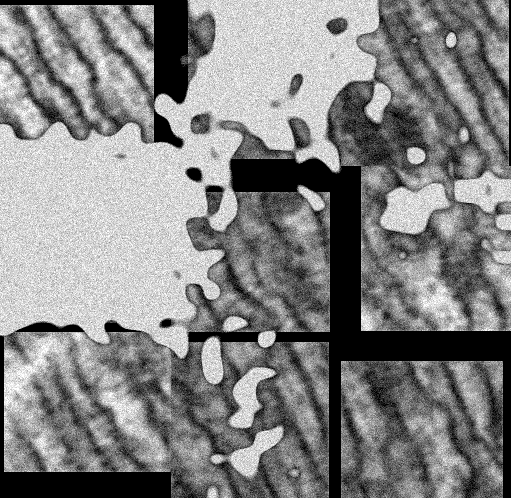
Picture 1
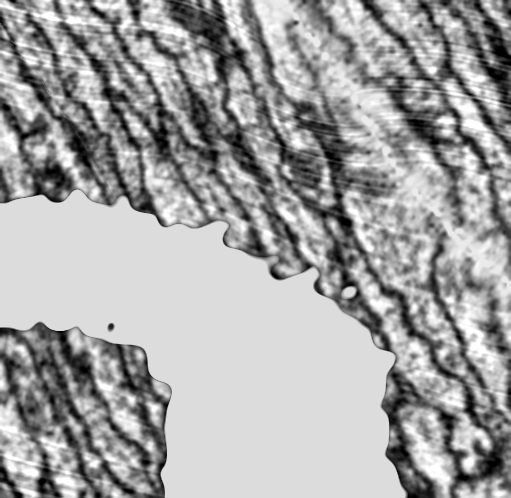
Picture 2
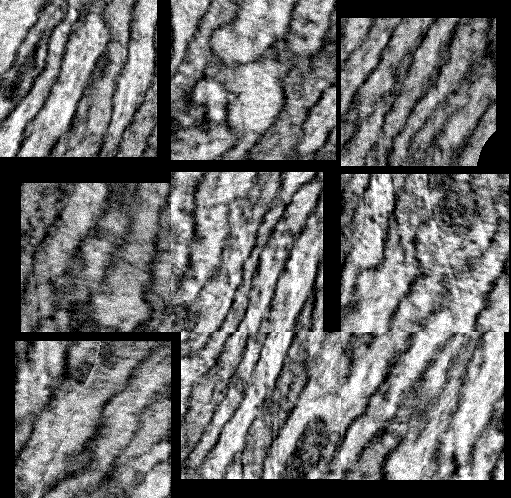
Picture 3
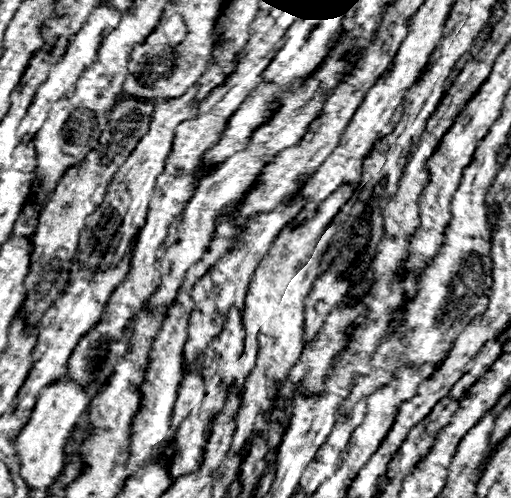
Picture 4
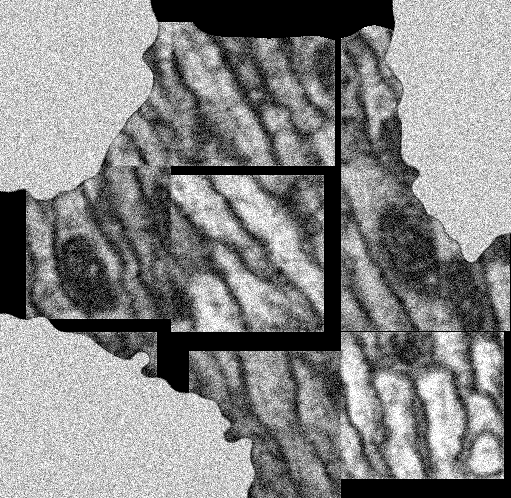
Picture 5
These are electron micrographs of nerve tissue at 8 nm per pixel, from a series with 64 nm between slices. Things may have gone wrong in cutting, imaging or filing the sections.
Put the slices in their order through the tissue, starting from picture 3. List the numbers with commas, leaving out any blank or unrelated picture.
3, 2, 1, 4, 5

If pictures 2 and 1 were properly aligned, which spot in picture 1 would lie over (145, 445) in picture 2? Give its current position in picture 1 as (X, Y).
(150, 438)

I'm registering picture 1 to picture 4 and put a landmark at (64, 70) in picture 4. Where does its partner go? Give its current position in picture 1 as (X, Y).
(421, 68)

